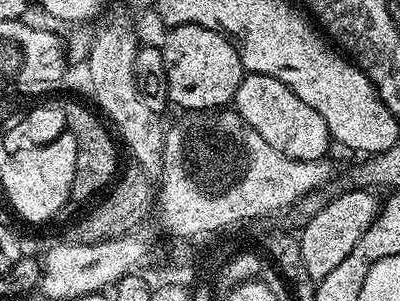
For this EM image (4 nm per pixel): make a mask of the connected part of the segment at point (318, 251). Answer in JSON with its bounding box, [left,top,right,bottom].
[299,187,379,282]

